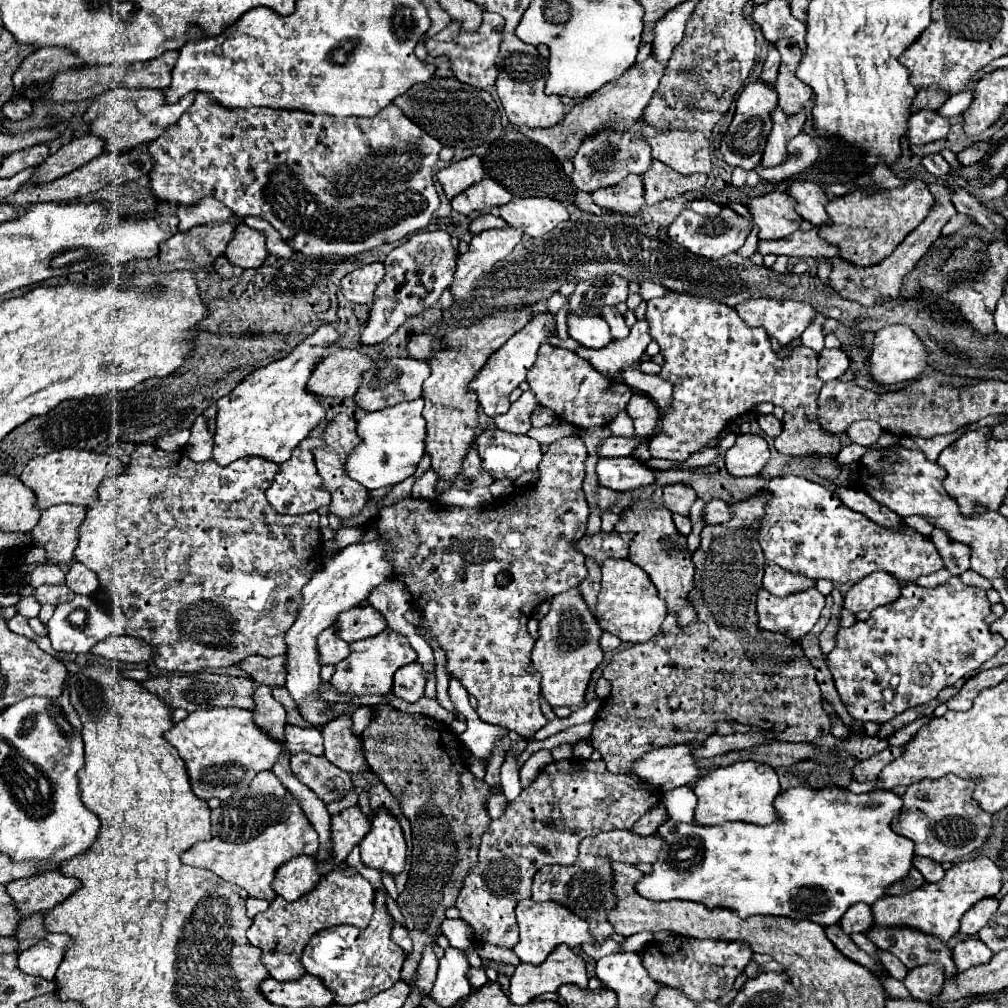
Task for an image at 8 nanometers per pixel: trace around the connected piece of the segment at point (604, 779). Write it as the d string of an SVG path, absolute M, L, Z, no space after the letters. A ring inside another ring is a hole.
M570 758L570 760L562 760L562 762L552 762L552 764L548 764L546 770L542 770L542 772L536 776L536 780L534 780L528 788L524 788L524 790L520 792L520 796L518 796L514 802L508 804L506 812L504 812L498 820L492 820L490 826L488 826L488 830L482 834L480 852L478 852L478 856L480 856L480 858L478 858L478 864L476 864L476 866L470 870L470 874L466 876L464 886L462 886L462 890L460 890L460 894L458 894L458 900L456 900L456 904L454 904L454 906L460 910L460 918L472 926L472 930L474 930L474 944L478 944L478 946L480 946L480 944L492 944L492 946L500 946L500 948L512 948L512 946L516 946L516 942L518 942L518 930L516 930L516 914L514 914L514 908L516 908L518 900L530 898L530 886L532 886L534 874L536 874L542 866L546 866L546 864L572 864L572 862L576 860L576 854L578 854L578 844L580 844L586 836L594 836L594 834L598 834L598 832L622 830L622 828L624 828L624 830L630 830L632 824L634 824L642 814L646 814L650 808L654 808L654 806L660 802L660 798L662 798L660 794L662 794L660 790L656 790L654 786L648 786L646 782L640 782L640 778L636 778L636 776L610 774L610 772L606 770L604 762L600 762L600 760Z

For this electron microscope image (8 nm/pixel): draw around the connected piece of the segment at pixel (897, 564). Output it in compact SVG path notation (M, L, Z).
M790 474L790 476L772 478L766 486L772 498L768 506L764 506L764 518L760 518L758 542L762 546L764 558L776 562L784 570L800 572L814 580L826 578L826 580L832 580L834 584L846 584L846 582L854 584L864 576L882 570L892 574L900 584L908 584L908 582L916 582L924 574L944 568L944 562L930 538L918 534L914 528L908 528L908 526L904 528L904 532L882 528L876 522L870 522L864 514L844 506L844 502L840 500L834 502L830 490L826 490L826 486L814 480L806 480L804 476Z

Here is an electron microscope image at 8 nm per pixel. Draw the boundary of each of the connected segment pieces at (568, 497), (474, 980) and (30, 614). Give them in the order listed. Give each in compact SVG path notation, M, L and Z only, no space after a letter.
M578 436L560 438L542 456L538 482L506 494L512 498L502 498L484 508L446 506L446 516L438 514L432 502L406 498L384 506L376 520L380 538L396 546L394 578L410 590L412 606L420 612L416 632L426 642L436 640L444 650L446 674L462 682L466 692L478 700L476 712L482 722L514 730L526 740L548 722L538 702L540 678L536 672L528 672L534 640L526 630L526 622L540 602L578 586L586 578L584 554L572 544L584 536L590 516L582 488L586 456L586 446Z
M470 966L470 970L468 970L468 980L470 980L470 984L472 984L474 988L480 988L480 986L484 986L484 982L488 982L488 978L486 978L486 974L484 974L484 968L476 968L476 966Z
M32 596L22 598L22 600L16 604L16 608L18 608L18 614L22 614L22 616L26 616L26 618L36 618L38 612L40 612L40 604L38 604Z

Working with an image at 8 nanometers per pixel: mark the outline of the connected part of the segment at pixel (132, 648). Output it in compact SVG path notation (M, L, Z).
M110 636L102 642L98 642L90 654L106 658L106 660L120 660L120 662L130 662L130 664L140 664L152 660L152 646L148 646L140 638L132 636Z

